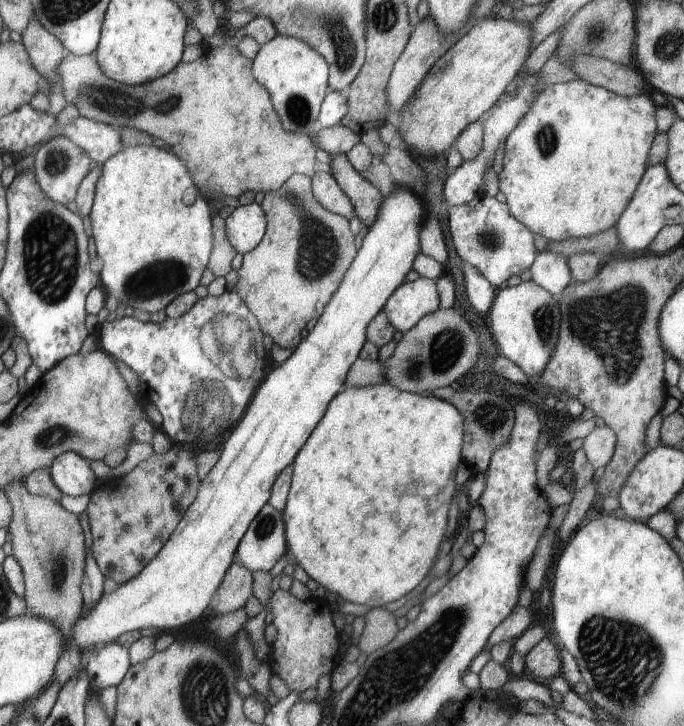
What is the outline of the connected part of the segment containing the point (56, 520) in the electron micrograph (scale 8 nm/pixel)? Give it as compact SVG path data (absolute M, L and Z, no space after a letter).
M26 479L14 482L9 497L15 508L10 526L14 555L25 570L29 612L32 616L56 620L64 632L72 635L86 608L83 584L89 554L80 515L66 510L60 501L31 493Z

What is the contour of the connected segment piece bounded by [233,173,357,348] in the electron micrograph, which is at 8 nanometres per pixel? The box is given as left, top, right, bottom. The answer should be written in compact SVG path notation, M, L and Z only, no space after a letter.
M300 173L290 176L278 190L268 191L261 207L268 217L268 230L261 243L243 256L233 289L249 305L250 312L257 316L263 334L269 334L273 342L282 348L294 348L300 344L300 334L308 322L312 318L320 318L325 311L356 259L355 236L350 231L349 220L323 206L313 192L312 178Z

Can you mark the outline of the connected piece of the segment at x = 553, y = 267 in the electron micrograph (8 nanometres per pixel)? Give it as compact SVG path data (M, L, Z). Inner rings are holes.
M550 251L538 252L530 269L532 280L554 295L573 281L567 259Z

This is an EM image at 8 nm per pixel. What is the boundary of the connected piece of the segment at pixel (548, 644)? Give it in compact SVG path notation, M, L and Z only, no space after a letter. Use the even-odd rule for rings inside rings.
M544 637L538 644L535 644L524 659L525 667L540 680L550 680L558 676L560 668L563 668L560 654L548 637Z

